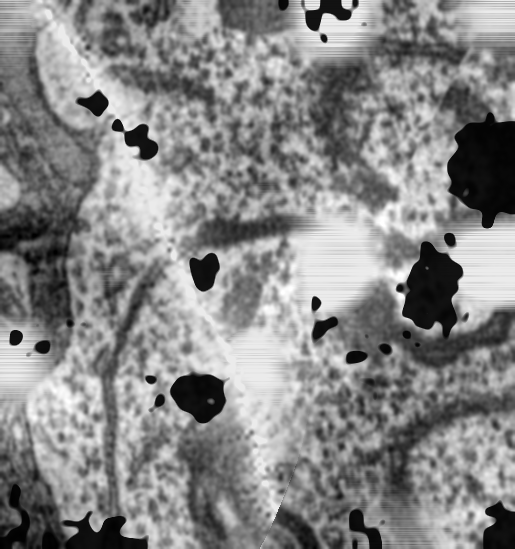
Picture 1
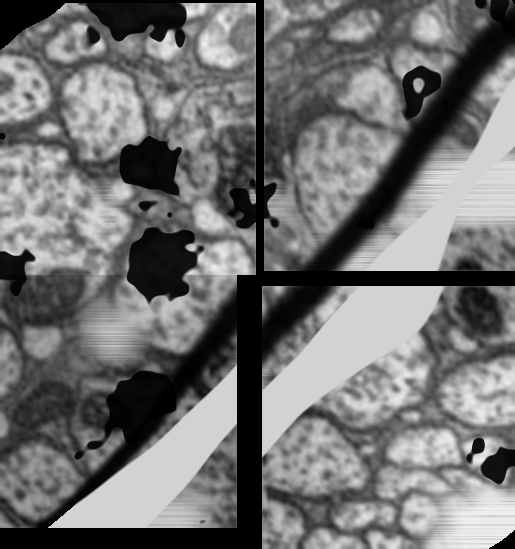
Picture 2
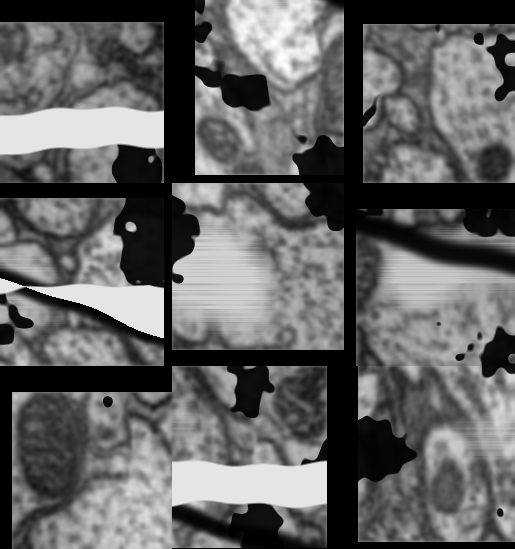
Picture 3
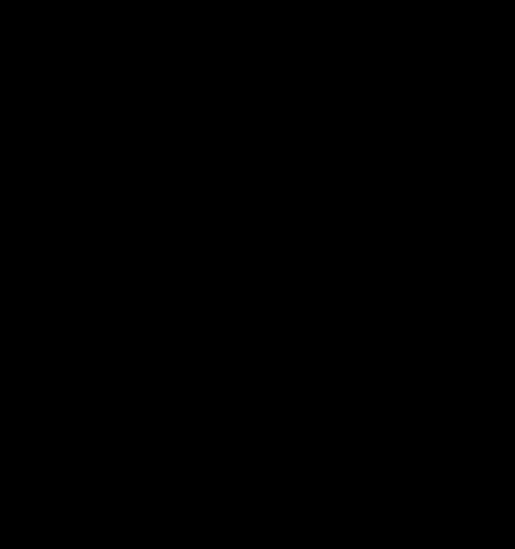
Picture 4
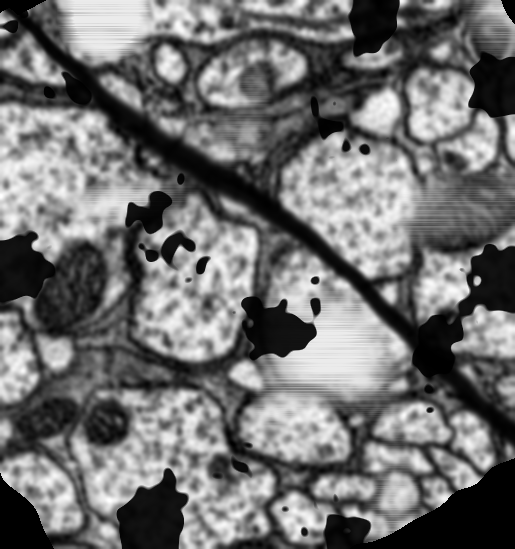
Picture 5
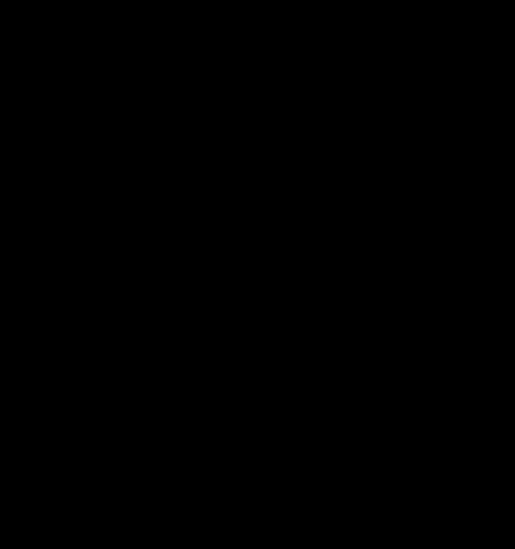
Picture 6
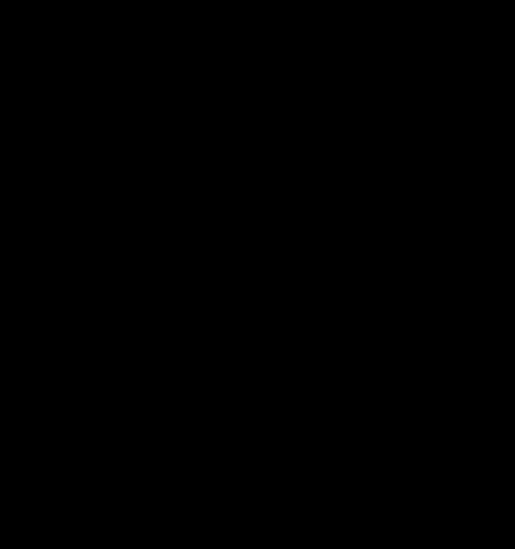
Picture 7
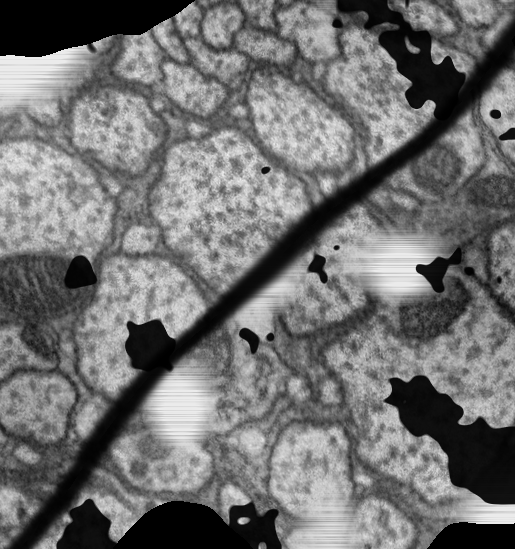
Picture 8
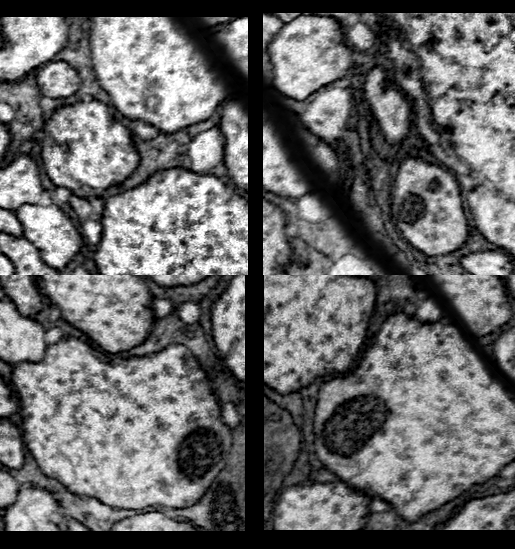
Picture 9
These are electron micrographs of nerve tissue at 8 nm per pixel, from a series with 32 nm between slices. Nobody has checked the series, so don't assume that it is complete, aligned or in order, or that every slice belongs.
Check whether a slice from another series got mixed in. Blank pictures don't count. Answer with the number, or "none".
1

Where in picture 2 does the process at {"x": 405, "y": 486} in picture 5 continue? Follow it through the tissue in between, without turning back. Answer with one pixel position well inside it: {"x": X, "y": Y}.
{"x": 419, "y": 514}

